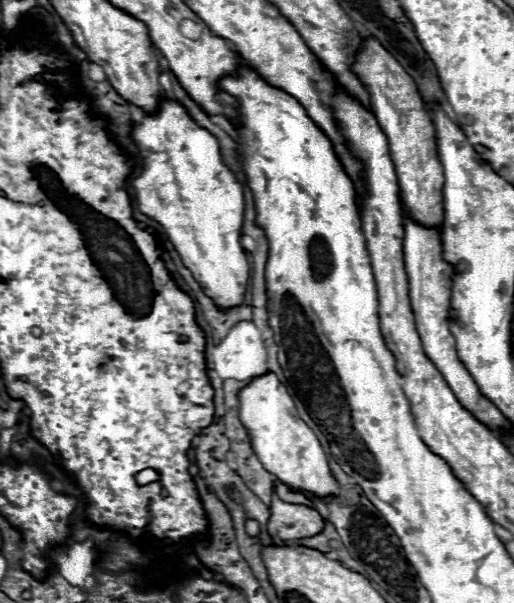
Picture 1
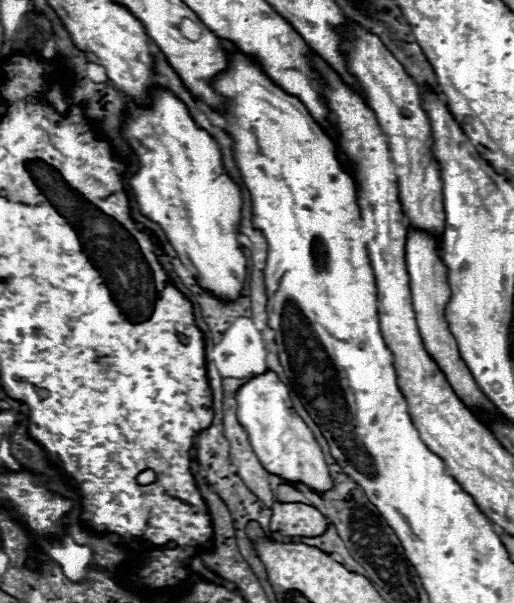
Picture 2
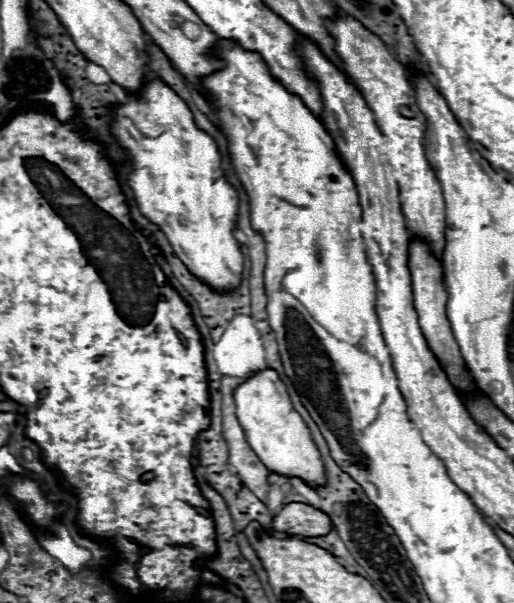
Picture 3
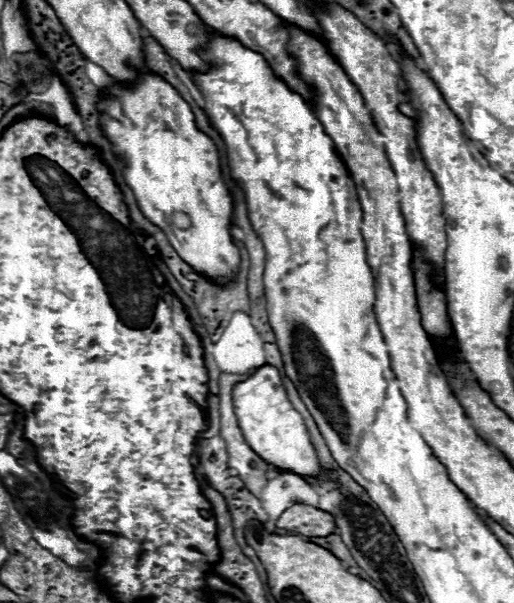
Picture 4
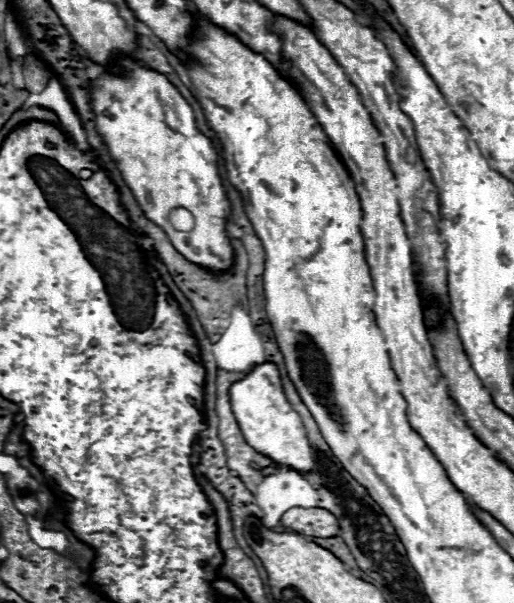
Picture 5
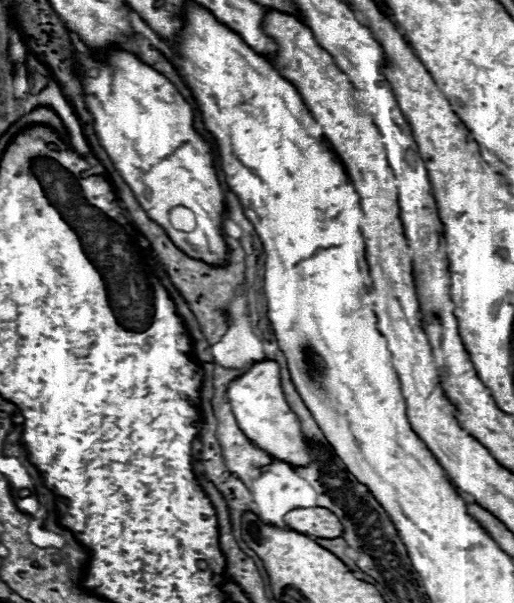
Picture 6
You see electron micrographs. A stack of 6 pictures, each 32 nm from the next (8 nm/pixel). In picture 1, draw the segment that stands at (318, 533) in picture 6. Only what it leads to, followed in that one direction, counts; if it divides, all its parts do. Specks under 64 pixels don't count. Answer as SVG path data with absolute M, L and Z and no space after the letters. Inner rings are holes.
M274 496L270 510L272 516L266 526L270 538L280 538L280 540L310 538L312 534L318 534L324 528L322 516L308 506L286 504Z

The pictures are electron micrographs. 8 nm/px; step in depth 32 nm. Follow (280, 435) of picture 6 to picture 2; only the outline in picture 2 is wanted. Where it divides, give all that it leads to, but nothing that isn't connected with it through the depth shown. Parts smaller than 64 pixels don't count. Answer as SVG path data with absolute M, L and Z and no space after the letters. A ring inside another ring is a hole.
M272 370L248 380L236 392L236 402L238 420L248 432L250 446L270 474L276 474L290 484L302 484L318 494L334 488L320 444L316 442L312 430L296 414L288 388L278 380Z

